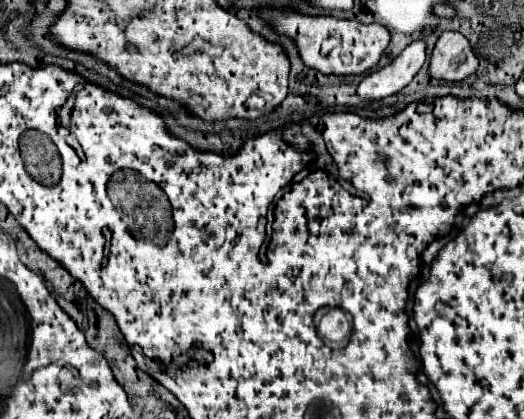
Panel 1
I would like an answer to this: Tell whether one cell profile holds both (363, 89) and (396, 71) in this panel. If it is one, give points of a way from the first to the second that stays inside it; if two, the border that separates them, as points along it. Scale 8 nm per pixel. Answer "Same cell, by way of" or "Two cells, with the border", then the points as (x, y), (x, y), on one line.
Same cell, by way of (373, 91)

